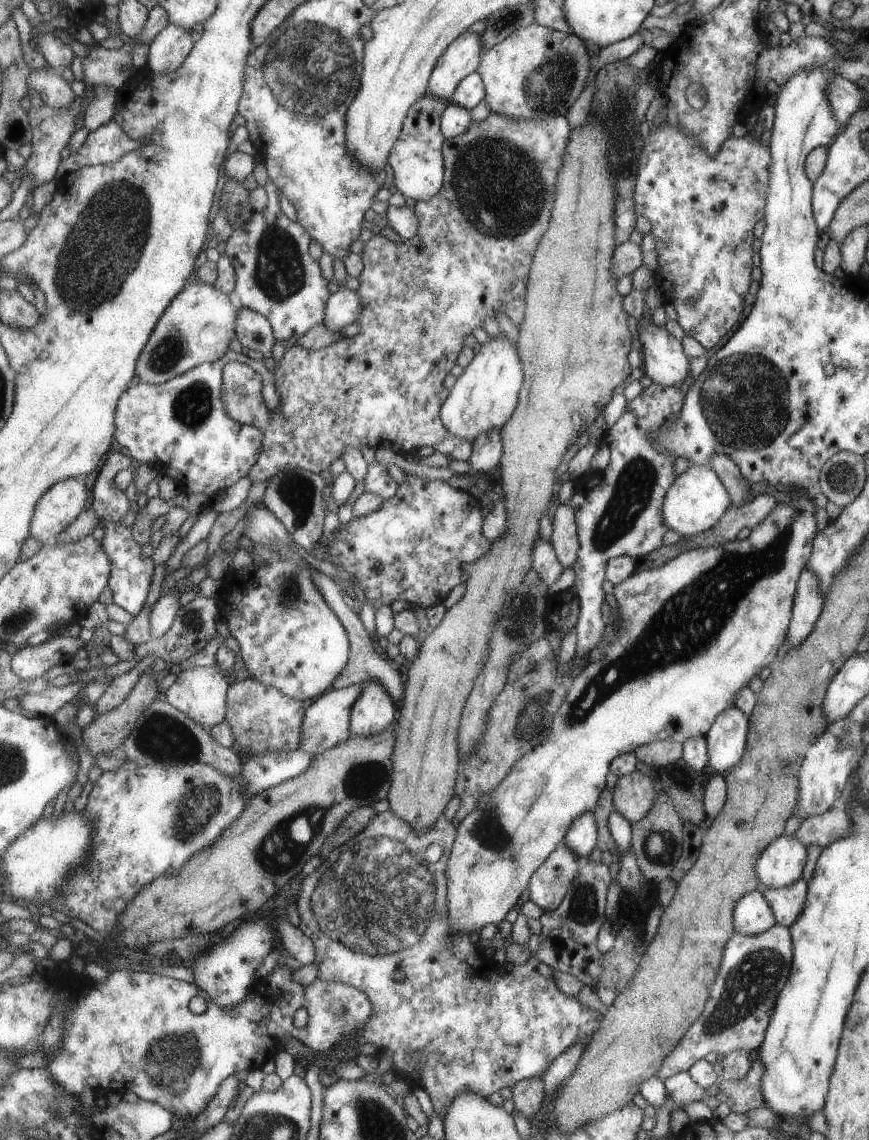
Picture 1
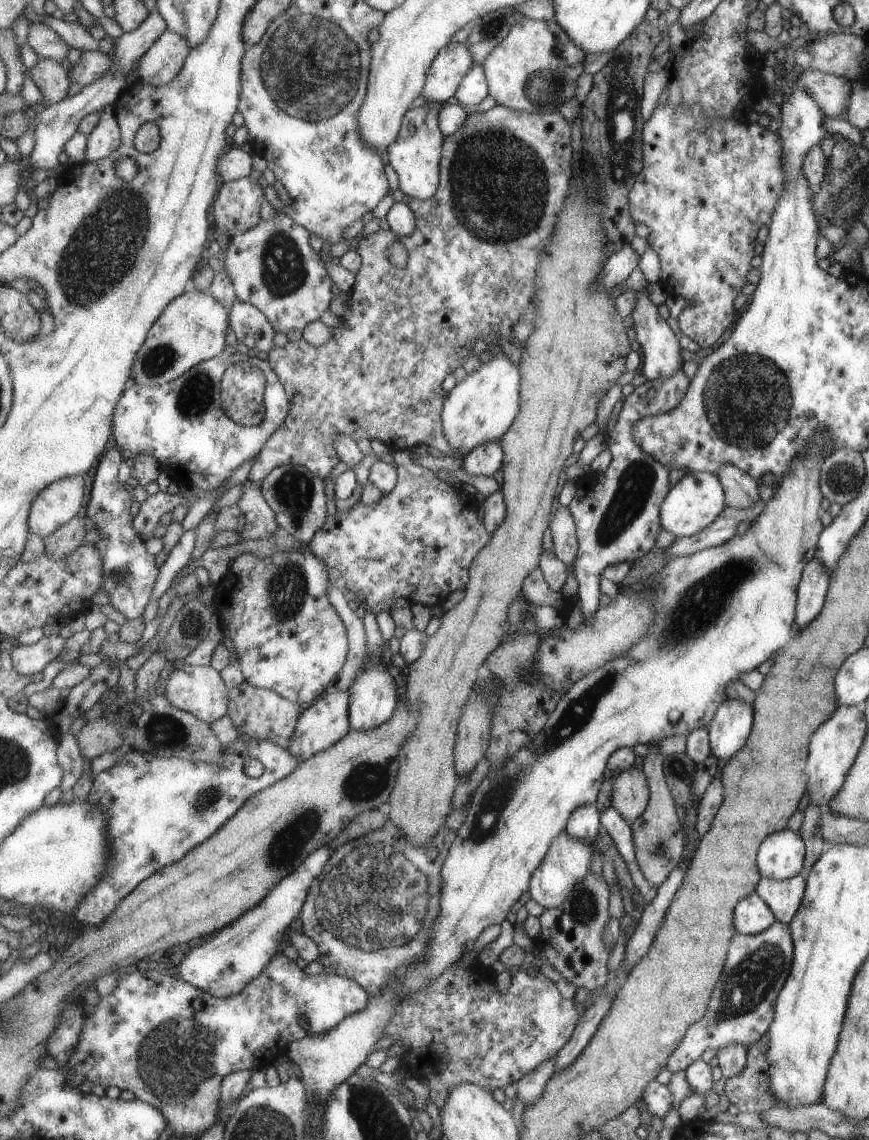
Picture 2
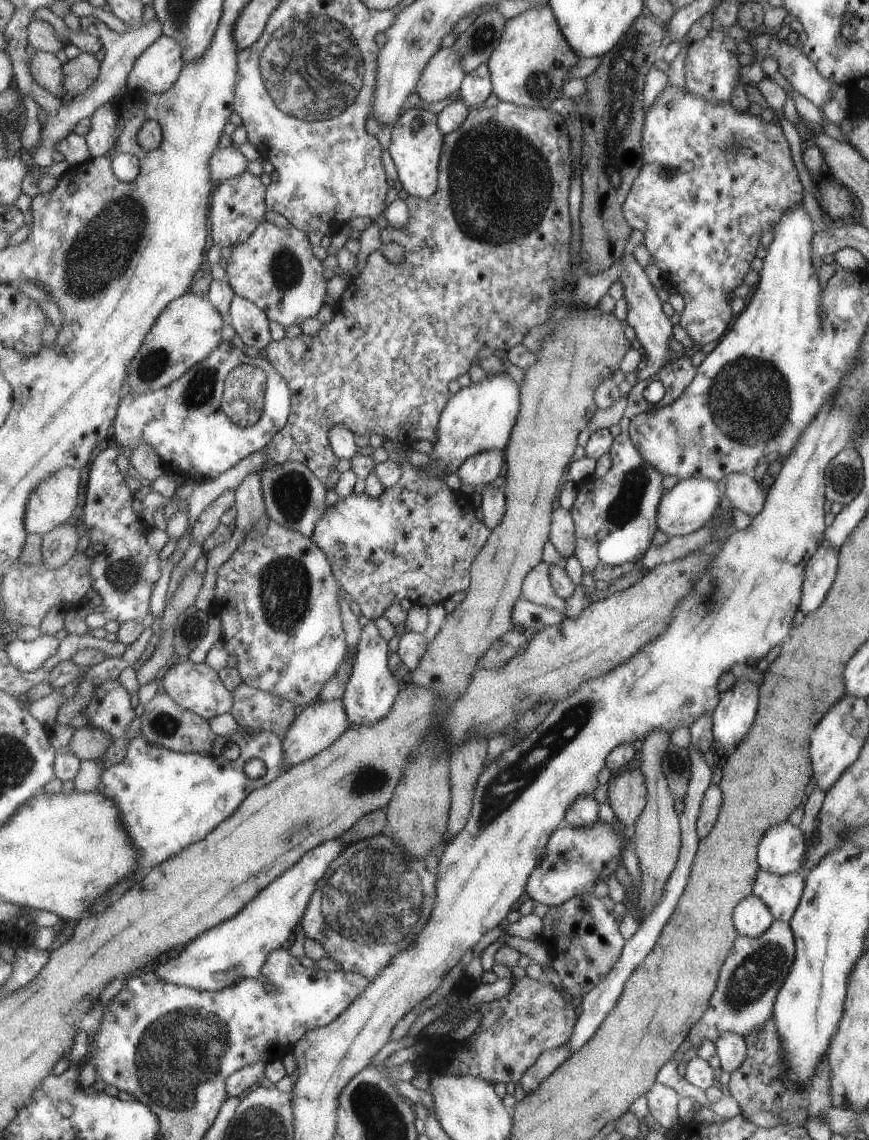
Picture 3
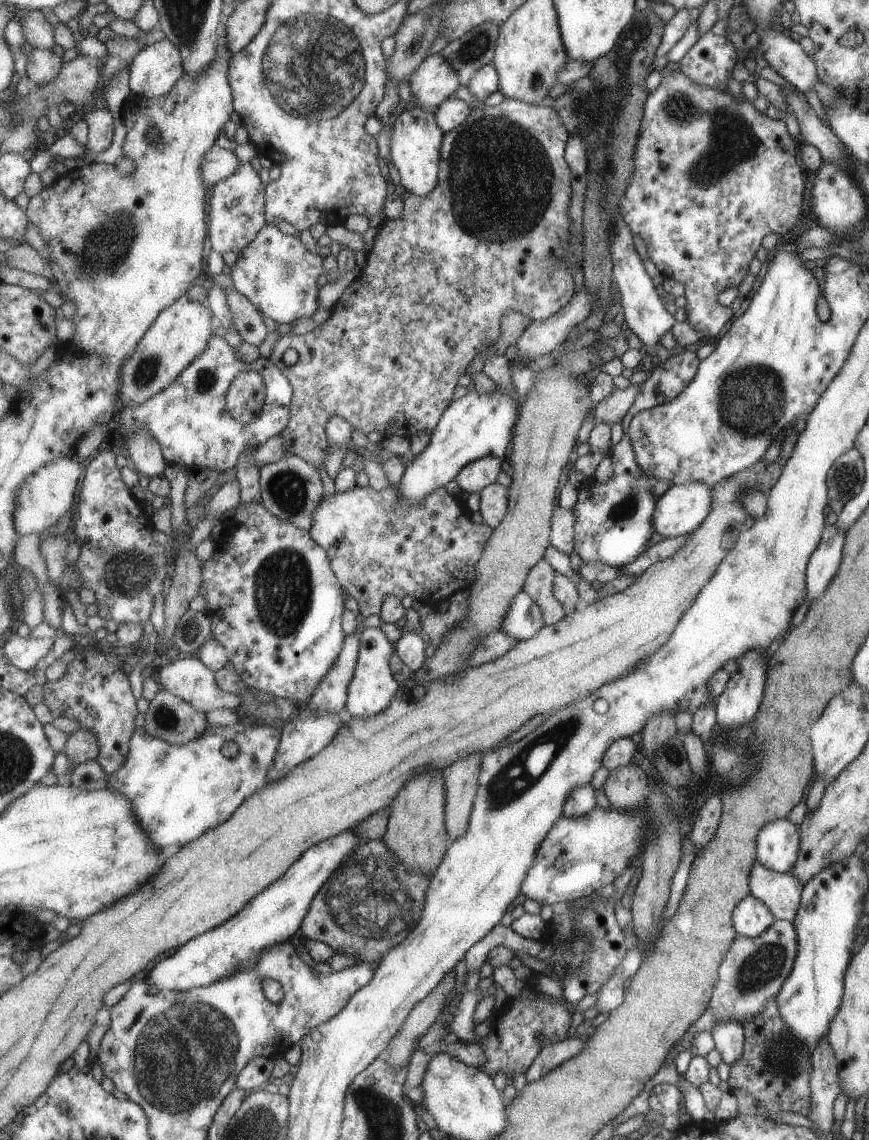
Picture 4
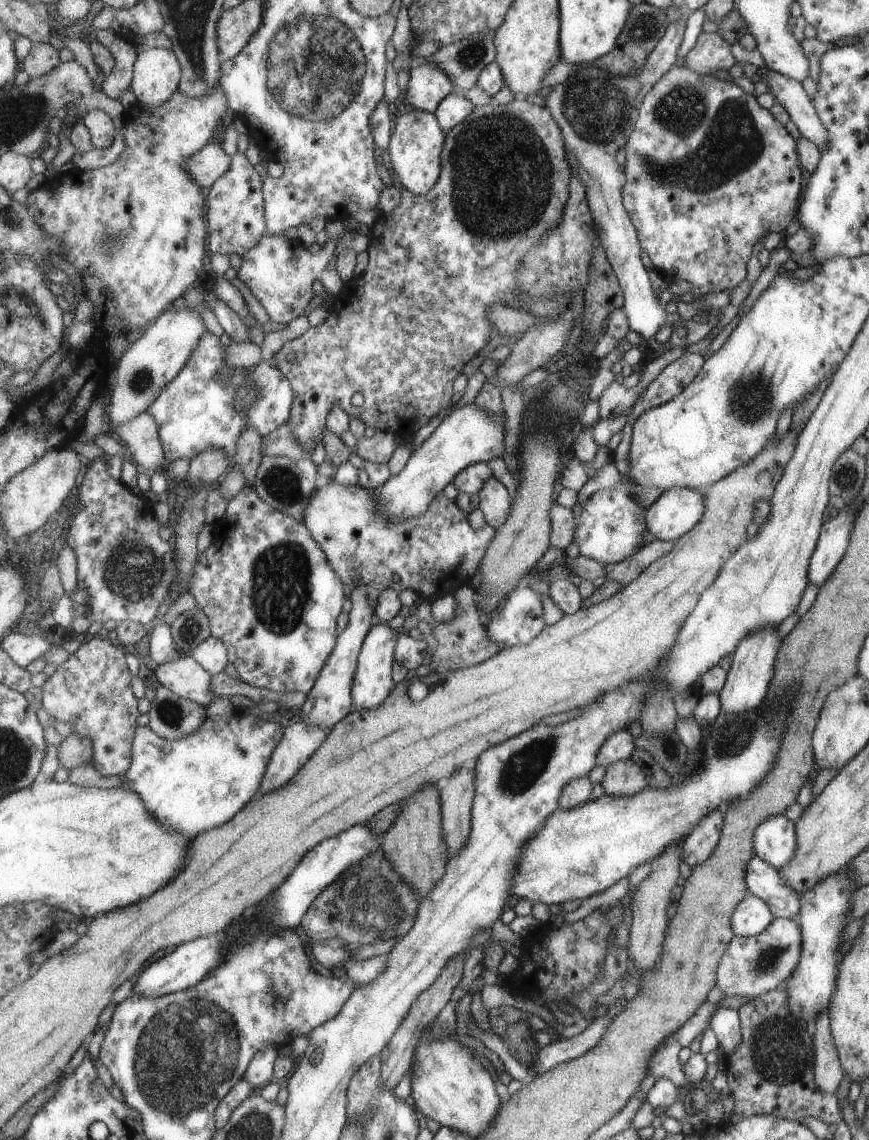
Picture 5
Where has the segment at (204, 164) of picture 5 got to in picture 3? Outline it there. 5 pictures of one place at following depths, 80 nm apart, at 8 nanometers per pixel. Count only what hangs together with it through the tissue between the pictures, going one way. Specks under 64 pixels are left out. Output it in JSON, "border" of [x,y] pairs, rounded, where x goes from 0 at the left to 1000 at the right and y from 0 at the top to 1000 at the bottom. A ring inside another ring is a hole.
{"border":[[[268,128],[247,132],[243,139],[243,154],[245,159],[257,161],[284,151],[284,146],[290,140],[284,139],[275,130]]]}

